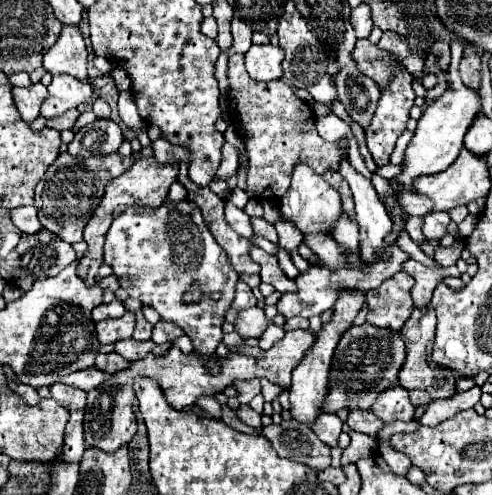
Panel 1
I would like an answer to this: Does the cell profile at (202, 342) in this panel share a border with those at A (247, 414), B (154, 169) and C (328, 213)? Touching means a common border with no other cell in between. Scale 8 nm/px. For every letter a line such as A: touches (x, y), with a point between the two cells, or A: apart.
A: apart
B: touches (119, 215)
C: apart

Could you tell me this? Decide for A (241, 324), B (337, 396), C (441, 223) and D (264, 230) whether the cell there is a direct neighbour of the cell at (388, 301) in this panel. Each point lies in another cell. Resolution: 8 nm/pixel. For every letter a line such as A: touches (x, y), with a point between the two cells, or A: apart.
A: apart
B: touches (382, 327)
C: apart
D: apart

